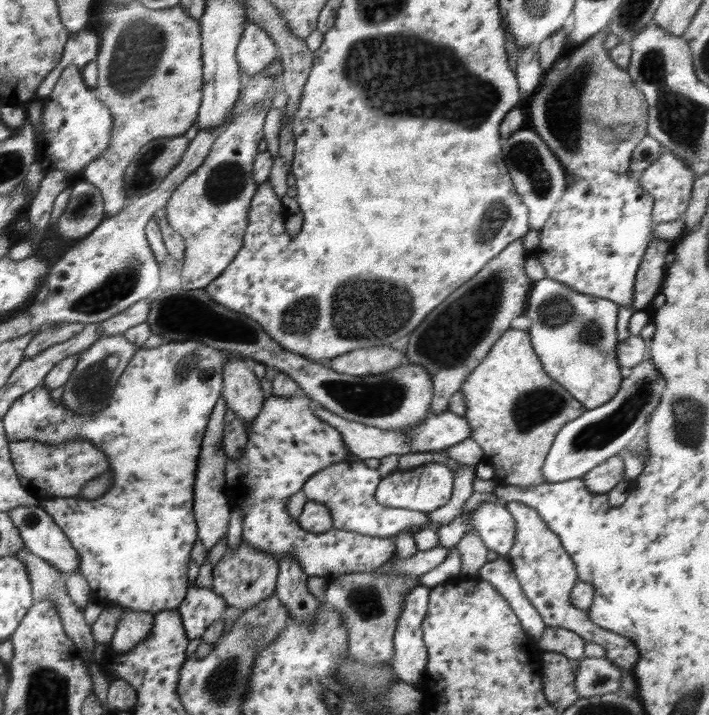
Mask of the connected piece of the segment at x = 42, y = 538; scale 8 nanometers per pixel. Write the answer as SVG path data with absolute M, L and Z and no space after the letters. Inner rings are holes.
M14 508L8 515L12 518L12 523L19 529L23 537L25 547L40 558L47 560L55 566L62 574L72 571L79 572L79 556L74 546L70 544L66 535L60 530L52 517L41 508Z

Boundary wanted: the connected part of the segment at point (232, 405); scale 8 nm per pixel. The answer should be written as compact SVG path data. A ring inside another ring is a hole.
M234 356L224 365L222 376L221 396L227 410L233 410L236 418L243 420L249 433L253 420L258 416L266 399L252 370L252 363L248 359Z

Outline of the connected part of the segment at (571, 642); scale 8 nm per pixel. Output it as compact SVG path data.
M547 626L537 642L540 654L556 651L567 656L573 662L585 656L584 643L585 640L578 634L561 626Z

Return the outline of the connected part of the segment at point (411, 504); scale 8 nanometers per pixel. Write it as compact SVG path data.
M424 462L422 466L406 471L396 470L391 475L380 480L378 490L374 494L376 502L388 507L406 508L418 512L433 512L446 506L453 494L454 474L450 468L438 462Z

